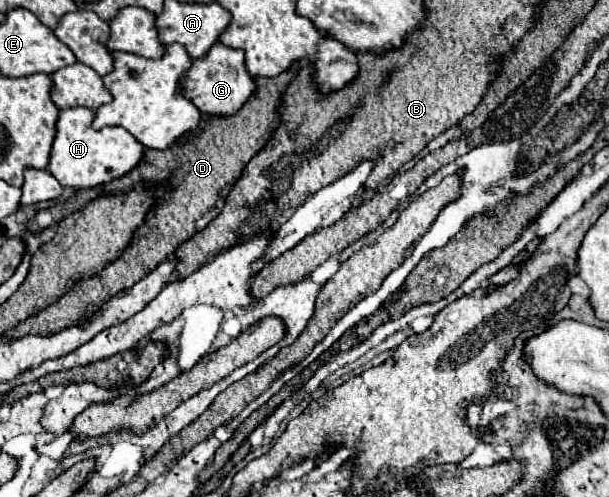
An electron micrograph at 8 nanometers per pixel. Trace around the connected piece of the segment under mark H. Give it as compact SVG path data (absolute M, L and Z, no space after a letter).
M86 107L62 109L58 115L48 171L58 179L62 187L86 189L86 187L110 183L112 179L126 175L142 159L144 147L126 129L104 127L100 131L94 131L90 127L92 119L94 119L94 111Z

